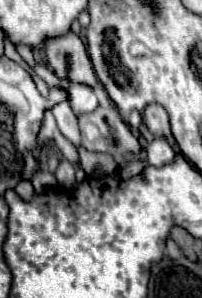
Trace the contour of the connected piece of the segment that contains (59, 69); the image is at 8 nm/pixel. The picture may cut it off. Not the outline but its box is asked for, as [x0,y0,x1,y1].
[45,31,113,105]

